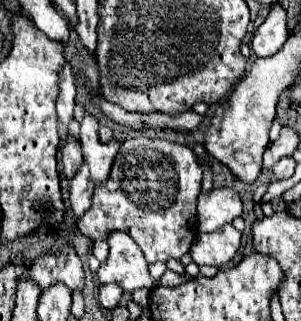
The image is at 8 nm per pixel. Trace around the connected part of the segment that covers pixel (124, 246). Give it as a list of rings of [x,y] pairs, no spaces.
[[[114,232],[108,240],[110,256],[108,260],[98,268],[98,282],[100,286],[116,282],[126,292],[134,292],[138,288],[152,288],[154,280],[148,272],[148,262],[130,236],[124,232]]]

